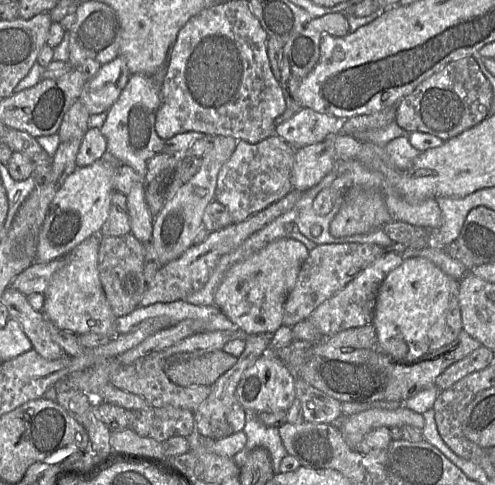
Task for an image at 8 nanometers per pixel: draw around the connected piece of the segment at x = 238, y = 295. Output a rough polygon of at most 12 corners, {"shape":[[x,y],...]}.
{"shape":[[271,242],[227,270],[214,305],[248,335],[283,325],[308,256]]}

